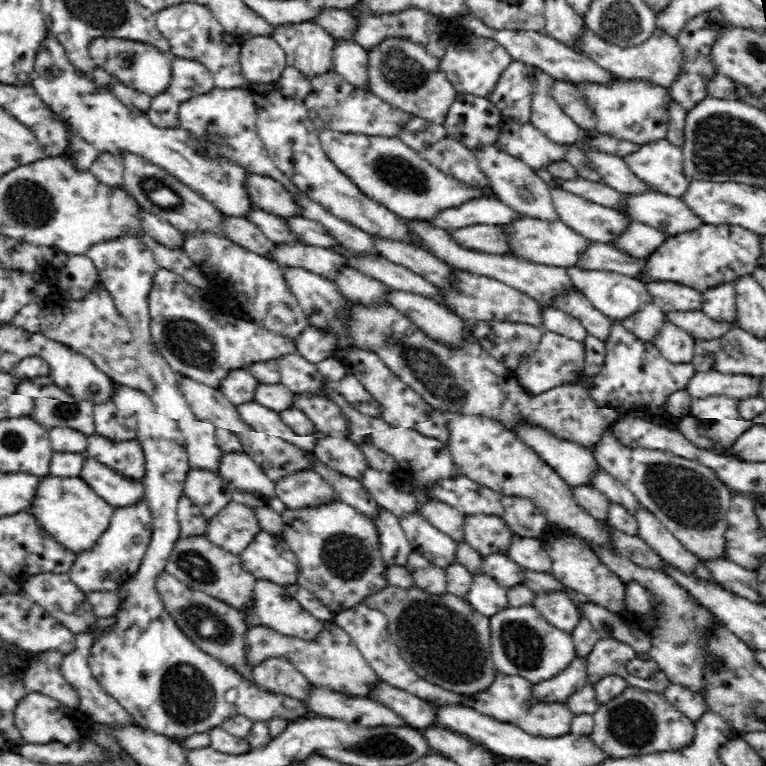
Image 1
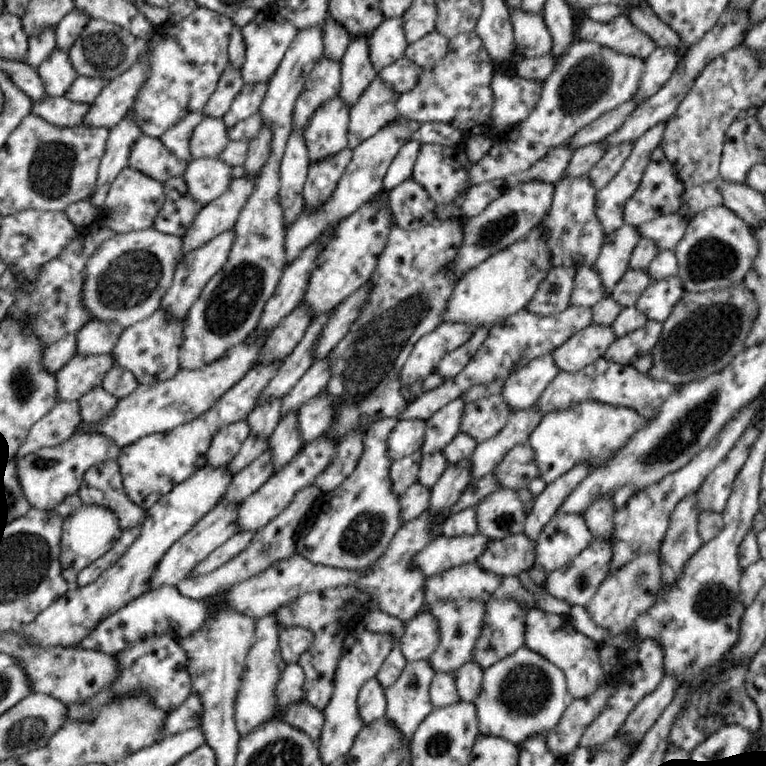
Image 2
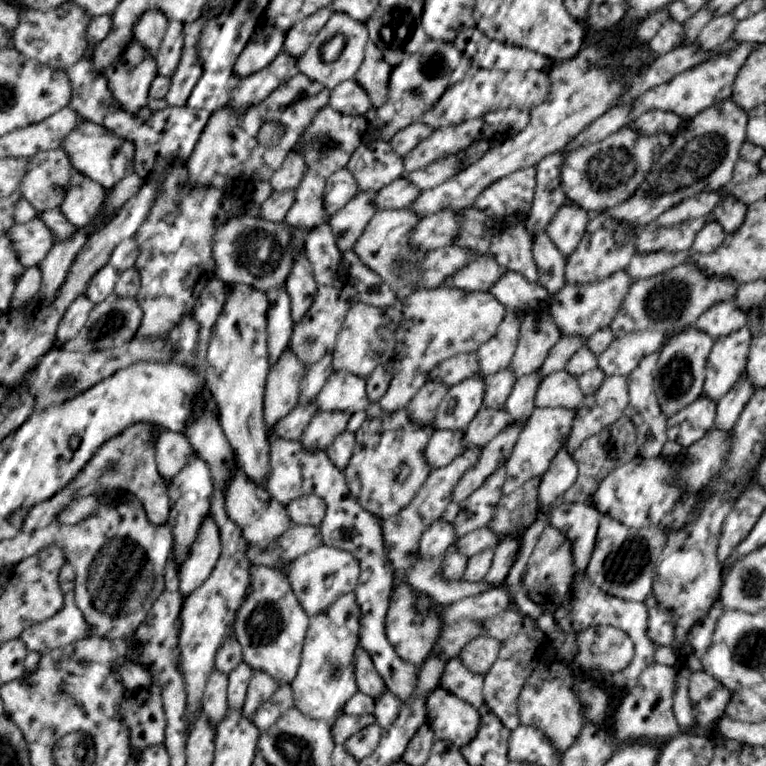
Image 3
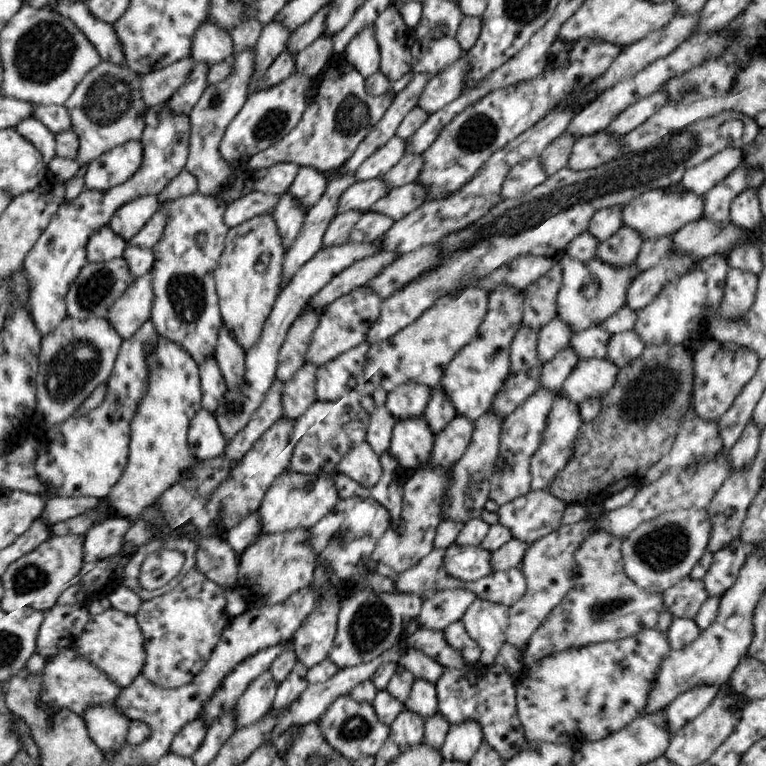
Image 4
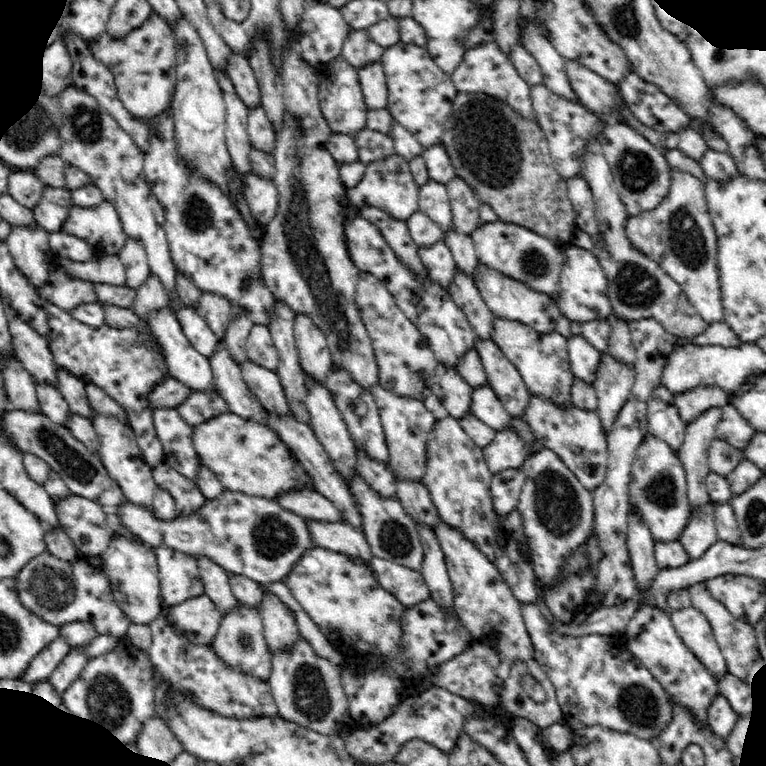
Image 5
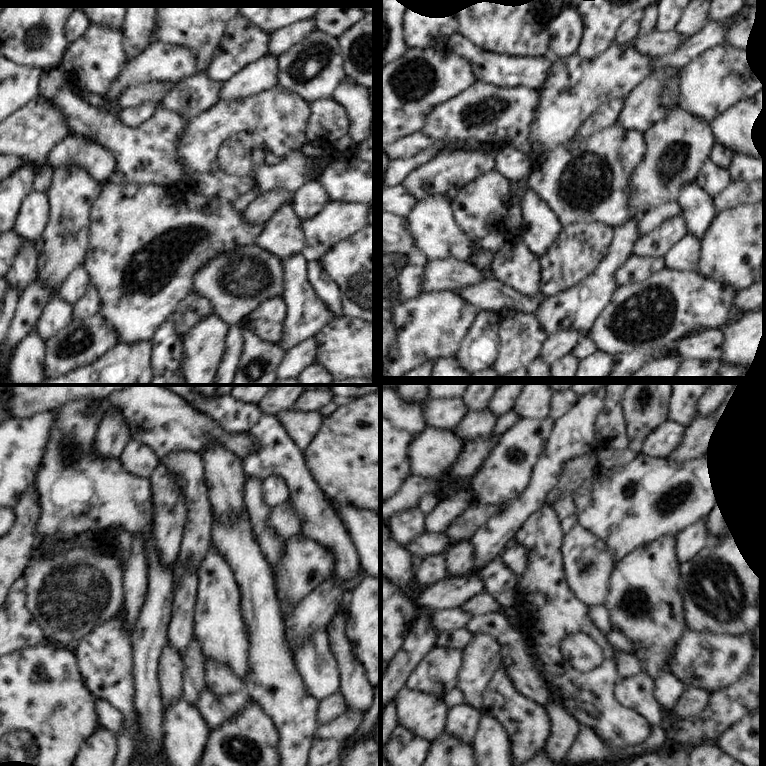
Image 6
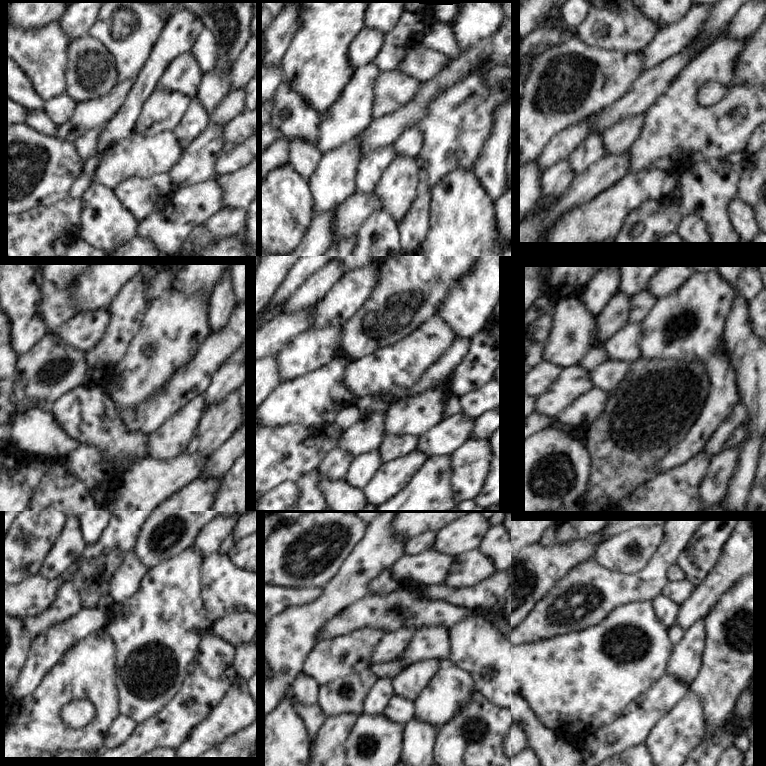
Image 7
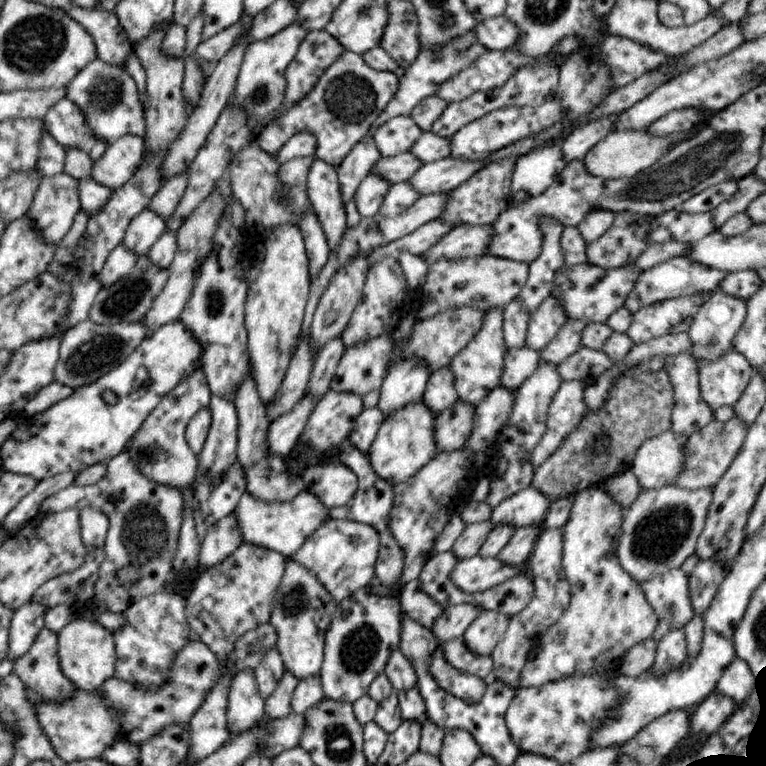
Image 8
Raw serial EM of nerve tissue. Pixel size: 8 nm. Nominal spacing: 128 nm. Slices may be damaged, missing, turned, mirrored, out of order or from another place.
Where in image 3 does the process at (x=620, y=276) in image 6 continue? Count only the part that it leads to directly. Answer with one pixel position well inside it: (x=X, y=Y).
(x=645, y=266)

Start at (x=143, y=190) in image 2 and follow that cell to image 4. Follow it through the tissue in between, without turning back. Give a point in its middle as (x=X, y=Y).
(x=104, y=245)

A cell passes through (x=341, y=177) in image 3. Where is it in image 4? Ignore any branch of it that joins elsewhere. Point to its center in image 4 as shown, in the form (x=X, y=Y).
(x=307, y=245)

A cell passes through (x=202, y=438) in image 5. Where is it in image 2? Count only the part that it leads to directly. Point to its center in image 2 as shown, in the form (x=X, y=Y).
(x=327, y=132)

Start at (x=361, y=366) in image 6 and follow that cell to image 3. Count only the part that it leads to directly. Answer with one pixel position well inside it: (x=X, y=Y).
(x=369, y=335)

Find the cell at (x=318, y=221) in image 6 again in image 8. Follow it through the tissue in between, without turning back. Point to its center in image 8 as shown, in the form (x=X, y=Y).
(x=373, y=189)

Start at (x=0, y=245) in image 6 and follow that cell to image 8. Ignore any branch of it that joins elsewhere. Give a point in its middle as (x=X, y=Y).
(x=57, y=203)

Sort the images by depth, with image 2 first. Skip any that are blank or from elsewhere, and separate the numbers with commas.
2, 1, 7, 5, 4, 8, 3, 6

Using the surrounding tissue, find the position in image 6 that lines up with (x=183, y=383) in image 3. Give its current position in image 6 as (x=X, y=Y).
(x=146, y=396)

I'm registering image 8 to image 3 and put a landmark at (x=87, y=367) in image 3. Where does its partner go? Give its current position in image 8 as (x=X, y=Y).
(x=125, y=332)

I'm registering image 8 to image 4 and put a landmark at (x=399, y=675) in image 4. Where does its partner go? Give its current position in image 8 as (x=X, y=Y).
(x=393, y=703)

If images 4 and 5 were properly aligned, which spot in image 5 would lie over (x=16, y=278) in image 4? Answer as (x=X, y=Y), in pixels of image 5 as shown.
(x=217, y=711)

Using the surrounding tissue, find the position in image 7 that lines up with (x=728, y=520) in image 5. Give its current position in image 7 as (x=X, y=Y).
(x=349, y=713)

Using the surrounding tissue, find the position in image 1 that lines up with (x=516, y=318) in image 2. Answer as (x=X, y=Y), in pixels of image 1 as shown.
(x=437, y=456)

